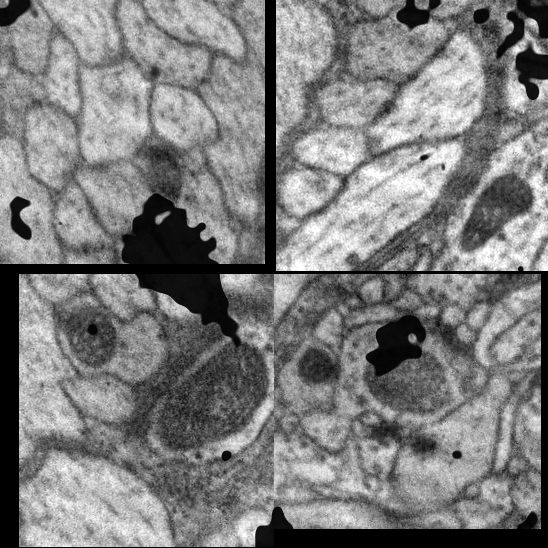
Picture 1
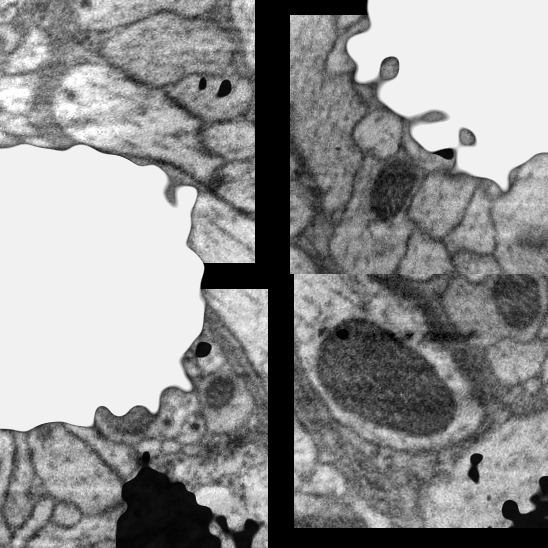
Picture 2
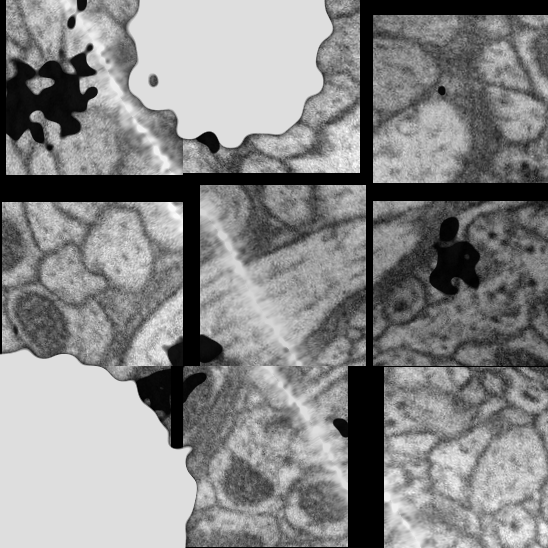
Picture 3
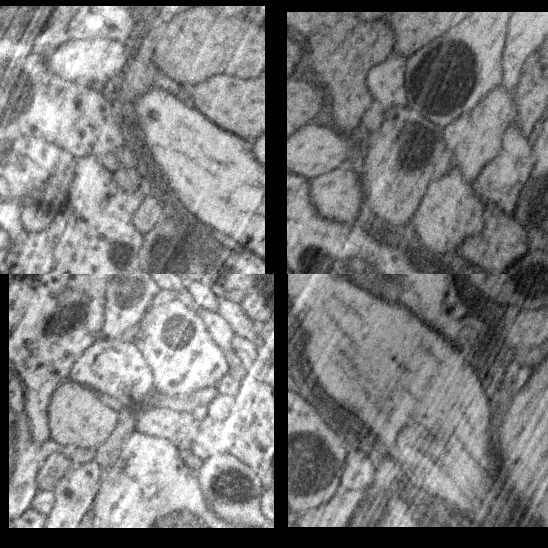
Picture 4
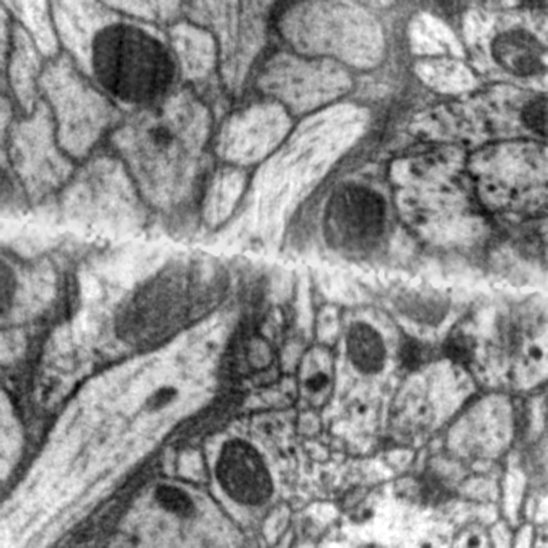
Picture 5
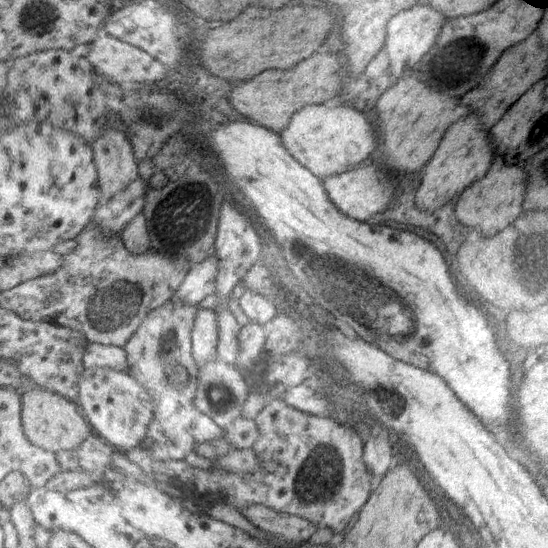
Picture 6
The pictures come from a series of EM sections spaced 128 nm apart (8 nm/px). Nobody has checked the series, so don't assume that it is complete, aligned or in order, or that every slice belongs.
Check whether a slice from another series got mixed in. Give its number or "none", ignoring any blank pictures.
none

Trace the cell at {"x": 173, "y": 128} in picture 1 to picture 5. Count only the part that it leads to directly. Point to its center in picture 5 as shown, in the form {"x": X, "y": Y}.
{"x": 196, "y": 55}

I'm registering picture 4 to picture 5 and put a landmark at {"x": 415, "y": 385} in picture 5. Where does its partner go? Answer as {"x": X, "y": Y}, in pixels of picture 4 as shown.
{"x": 137, "y": 360}

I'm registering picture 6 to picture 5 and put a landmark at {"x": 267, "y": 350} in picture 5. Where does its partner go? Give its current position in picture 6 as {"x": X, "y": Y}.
{"x": 260, "y": 344}

